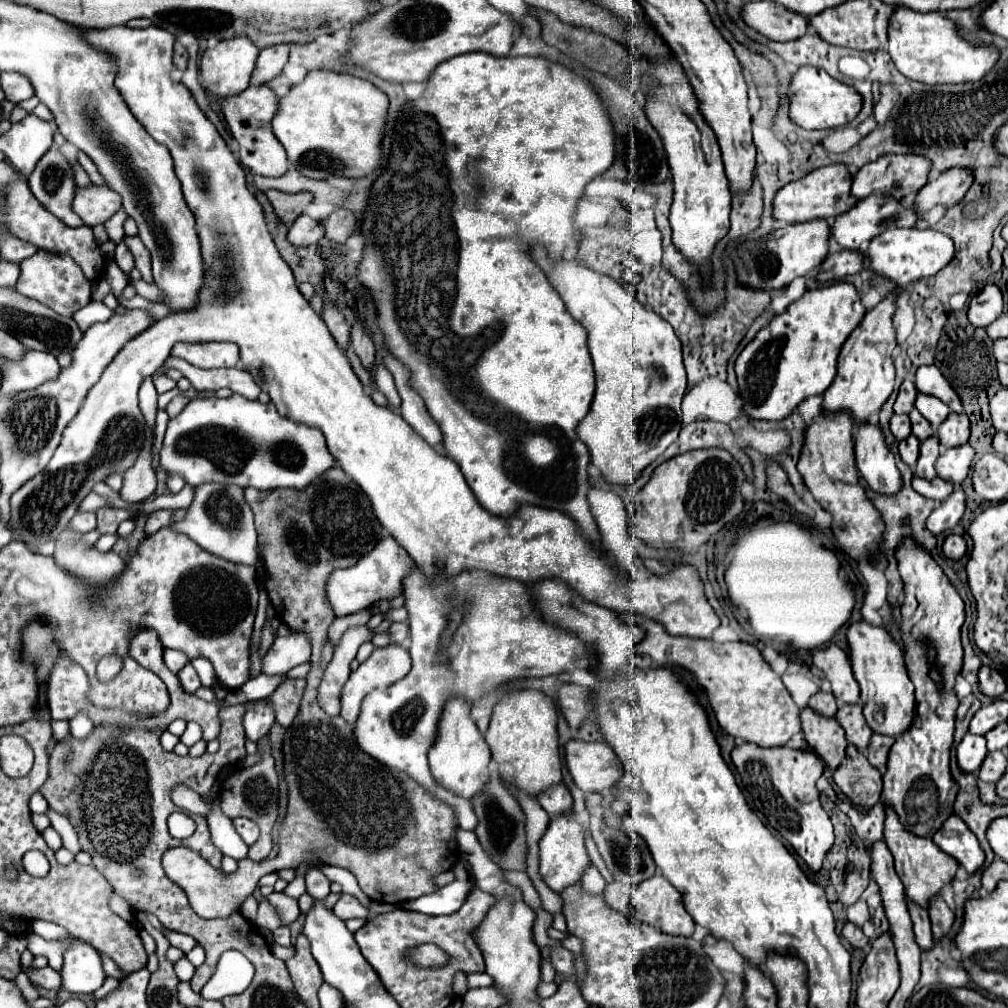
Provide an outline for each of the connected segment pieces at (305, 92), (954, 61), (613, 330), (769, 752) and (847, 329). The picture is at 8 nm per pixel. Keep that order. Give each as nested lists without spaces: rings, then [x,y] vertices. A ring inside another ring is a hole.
[[[310,71],[304,81],[294,85],[284,97],[278,99],[278,113],[274,115],[272,131],[276,139],[284,145],[288,153],[288,161],[302,175],[312,179],[328,179],[328,177],[362,177],[382,161],[382,131],[386,123],[388,97],[370,81],[334,71]]]
[[[894,9],[888,19],[888,53],[898,71],[926,85],[956,85],[978,81],[998,61],[998,49],[992,45],[972,45],[956,35],[956,27],[944,13],[914,13],[912,9]]]
[[[536,247],[532,255],[548,273],[568,313],[588,335],[596,393],[576,435],[586,443],[592,463],[610,485],[632,485],[680,433],[680,403],[686,391],[680,341],[670,323],[658,313],[644,309],[636,297],[612,277],[578,265],[576,261],[554,263],[542,247]]]
[[[742,743],[732,751],[732,763],[742,777],[742,785],[752,797],[756,811],[764,815],[768,825],[780,833],[792,849],[806,861],[810,871],[820,871],[826,853],[834,843],[832,821],[820,805],[816,779],[824,771],[818,755],[790,747],[764,749],[754,743]]]
[[[834,283],[820,289],[806,291],[798,301],[794,301],[782,315],[774,317],[768,327],[764,327],[738,355],[734,371],[738,381],[738,395],[742,399],[742,411],[752,421],[782,421],[786,419],[804,399],[812,395],[822,395],[834,381],[836,359],[850,337],[850,333],[862,321],[866,309],[860,303],[860,295],[850,283]]]

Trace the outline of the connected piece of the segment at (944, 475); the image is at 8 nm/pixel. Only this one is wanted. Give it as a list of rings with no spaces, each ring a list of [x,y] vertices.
[[[968,443],[942,451],[942,455],[936,461],[938,477],[958,487],[968,475],[972,459],[974,459],[974,449]]]

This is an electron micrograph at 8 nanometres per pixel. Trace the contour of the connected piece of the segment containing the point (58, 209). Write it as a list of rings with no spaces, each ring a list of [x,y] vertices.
[[[50,149],[36,163],[36,169],[28,179],[28,187],[32,195],[42,203],[42,207],[54,213],[60,221],[70,227],[84,225],[84,221],[70,209],[76,185],[70,163],[60,155],[60,151]]]

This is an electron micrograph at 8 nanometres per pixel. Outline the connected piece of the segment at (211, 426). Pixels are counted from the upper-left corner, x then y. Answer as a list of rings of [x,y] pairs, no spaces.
[[[242,395],[228,399],[192,399],[184,411],[170,419],[160,467],[182,475],[192,487],[204,481],[254,487],[262,491],[290,487],[302,489],[334,465],[320,429],[282,417],[274,403],[250,401]]]

